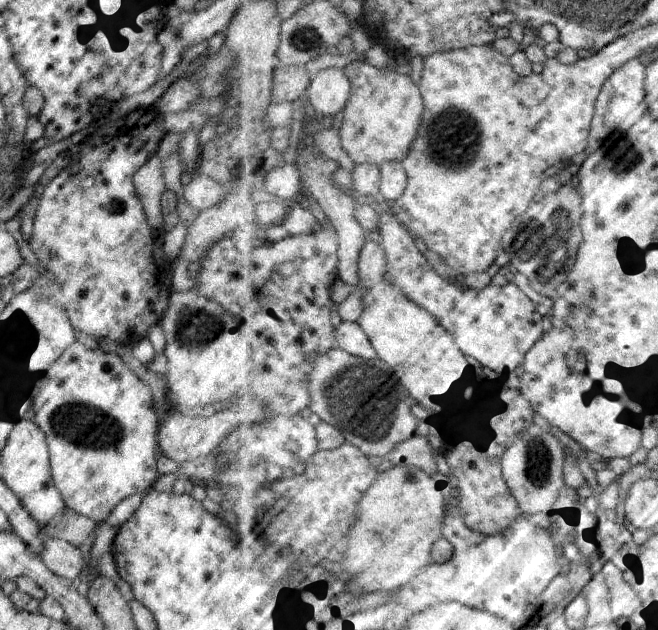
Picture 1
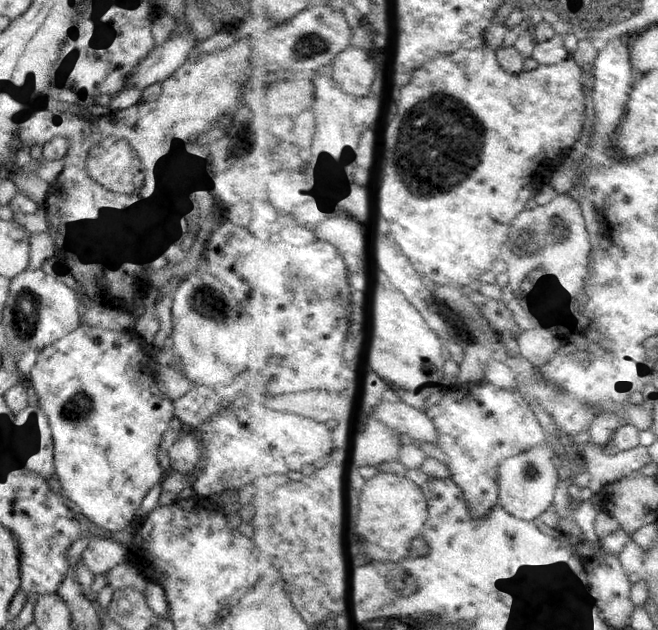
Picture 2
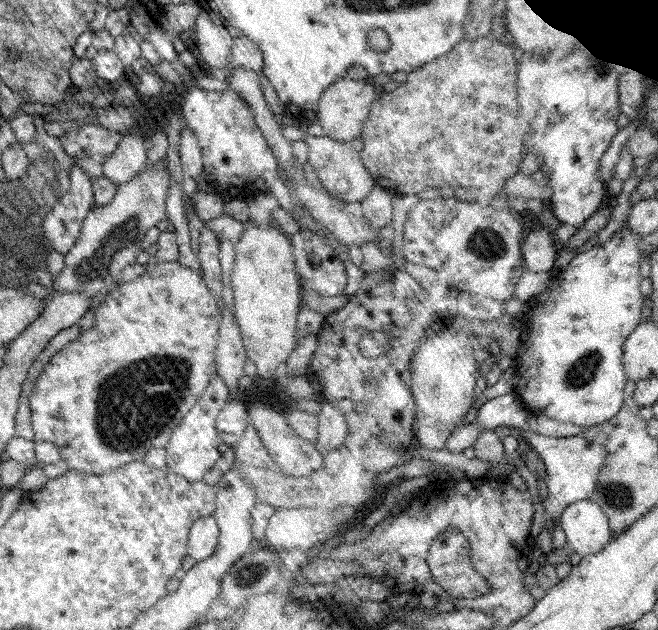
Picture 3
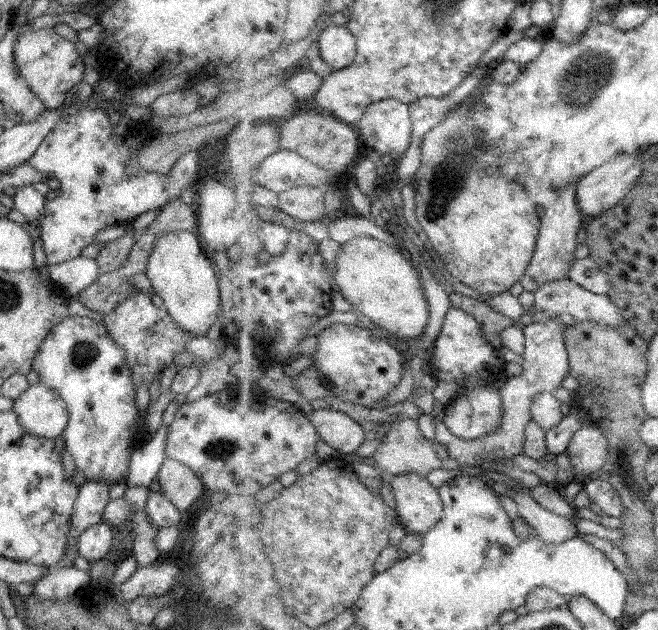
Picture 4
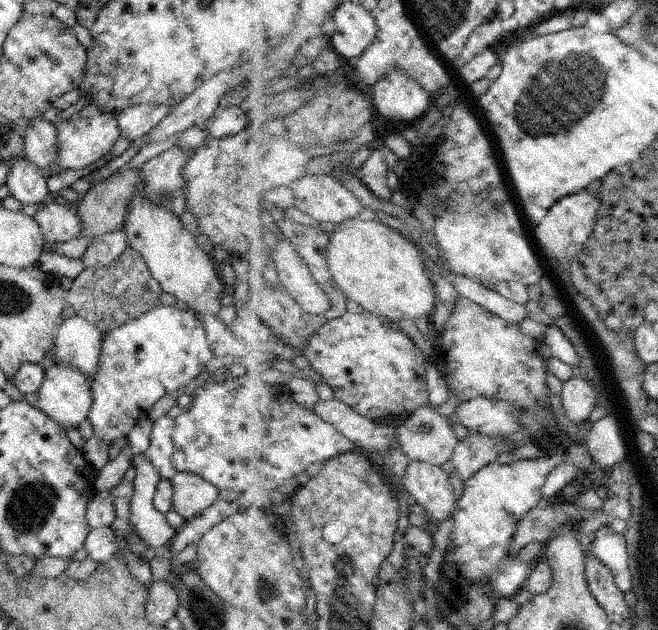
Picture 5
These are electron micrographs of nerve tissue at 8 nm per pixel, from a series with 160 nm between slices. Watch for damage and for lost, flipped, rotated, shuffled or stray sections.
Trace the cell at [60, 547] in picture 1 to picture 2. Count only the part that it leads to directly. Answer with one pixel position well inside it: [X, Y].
[102, 554]

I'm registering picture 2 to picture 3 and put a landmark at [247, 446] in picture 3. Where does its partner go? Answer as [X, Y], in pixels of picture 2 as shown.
[363, 162]

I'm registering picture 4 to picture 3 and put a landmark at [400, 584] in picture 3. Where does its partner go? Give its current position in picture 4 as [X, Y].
[142, 109]

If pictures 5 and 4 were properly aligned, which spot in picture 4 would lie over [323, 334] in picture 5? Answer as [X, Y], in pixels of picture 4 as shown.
[314, 339]

